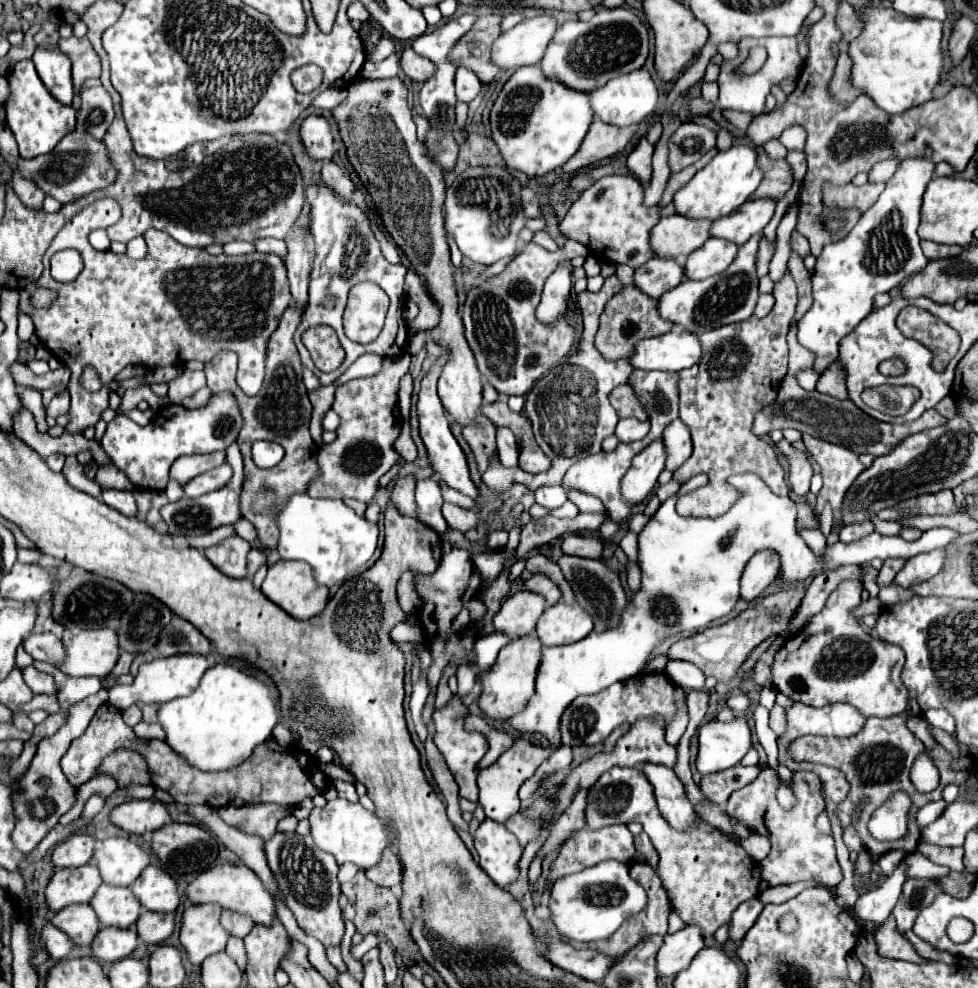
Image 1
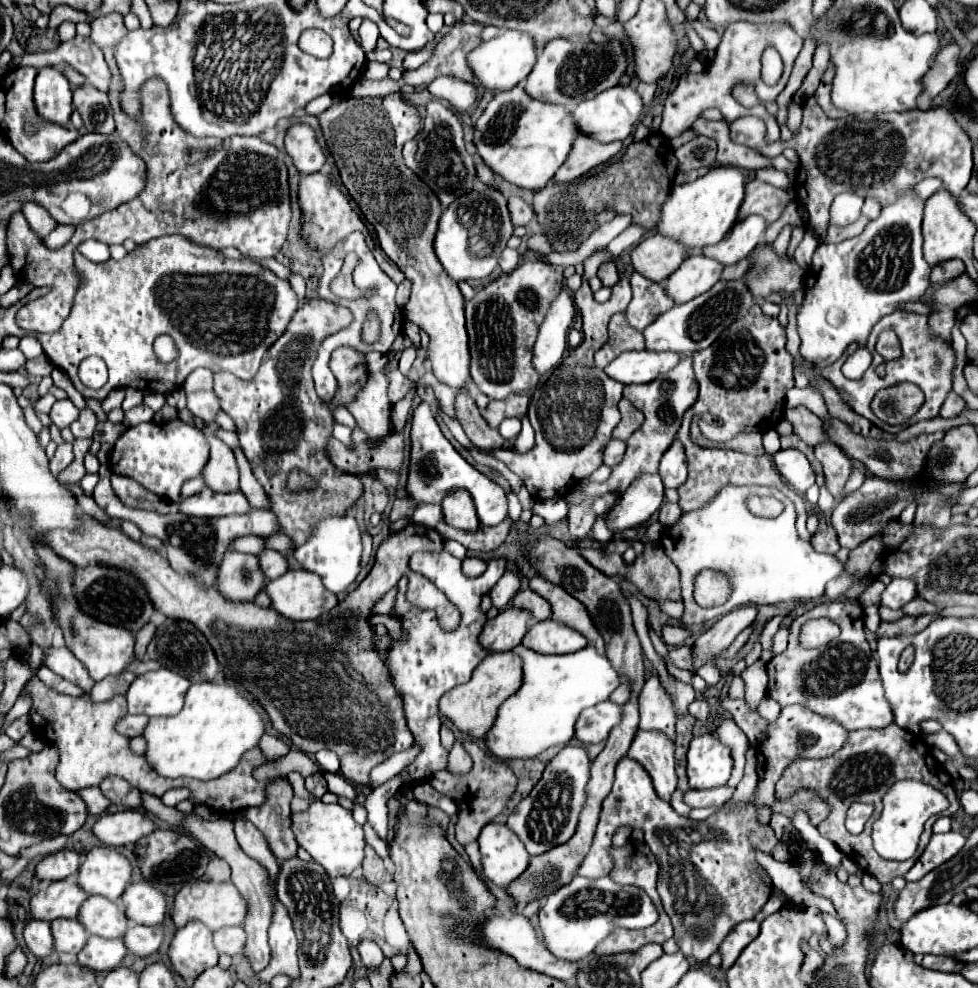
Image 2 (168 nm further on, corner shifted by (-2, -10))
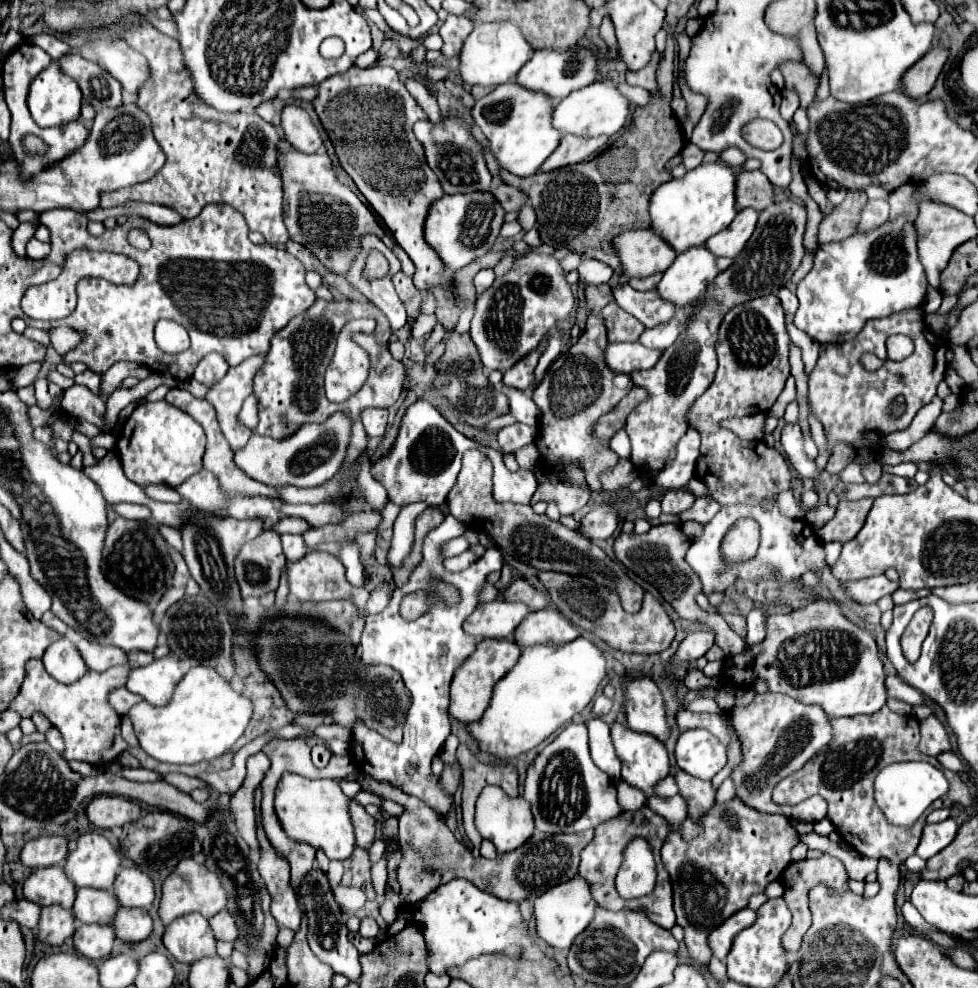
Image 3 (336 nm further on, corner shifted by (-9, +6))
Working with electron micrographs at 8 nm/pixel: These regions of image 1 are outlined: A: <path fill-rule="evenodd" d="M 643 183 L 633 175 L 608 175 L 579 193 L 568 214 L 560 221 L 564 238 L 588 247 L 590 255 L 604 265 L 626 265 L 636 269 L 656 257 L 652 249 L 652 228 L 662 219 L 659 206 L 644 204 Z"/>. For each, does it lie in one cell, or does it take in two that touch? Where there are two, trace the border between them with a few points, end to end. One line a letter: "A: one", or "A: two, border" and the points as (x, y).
A: one

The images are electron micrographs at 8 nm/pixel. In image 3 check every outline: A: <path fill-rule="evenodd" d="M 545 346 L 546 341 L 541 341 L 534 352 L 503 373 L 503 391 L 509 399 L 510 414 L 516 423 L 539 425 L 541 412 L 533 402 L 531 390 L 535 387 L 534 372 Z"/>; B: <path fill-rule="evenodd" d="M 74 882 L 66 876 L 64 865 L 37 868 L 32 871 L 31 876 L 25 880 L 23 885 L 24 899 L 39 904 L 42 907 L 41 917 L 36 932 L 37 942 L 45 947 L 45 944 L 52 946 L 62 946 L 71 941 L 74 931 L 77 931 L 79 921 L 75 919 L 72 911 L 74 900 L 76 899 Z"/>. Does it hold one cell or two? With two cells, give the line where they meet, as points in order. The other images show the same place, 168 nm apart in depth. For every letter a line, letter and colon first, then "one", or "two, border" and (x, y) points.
A: two, border (503, 387), (507, 386), (530, 391)
B: two, border (42, 907), (58, 903), (62, 907), (71, 909)

